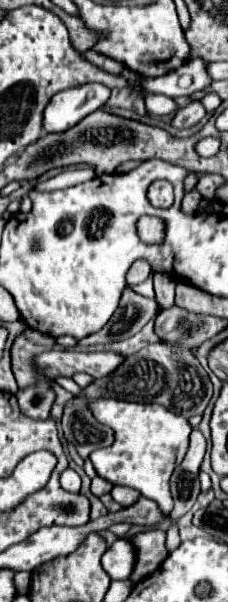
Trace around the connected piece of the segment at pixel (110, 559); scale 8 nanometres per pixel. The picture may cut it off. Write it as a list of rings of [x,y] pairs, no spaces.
[[[119,538],[103,554],[103,568],[113,580],[125,580],[131,576],[137,562],[137,548],[129,538]]]

